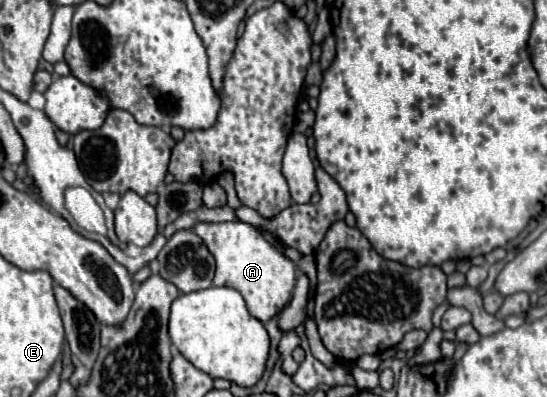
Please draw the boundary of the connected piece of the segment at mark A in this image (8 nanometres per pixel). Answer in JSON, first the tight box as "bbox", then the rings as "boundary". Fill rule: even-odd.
{"bbox":[194,221,296,323],"boundary":[[[202,221],[196,223],[194,233],[206,243],[208,251],[216,259],[214,285],[226,285],[238,289],[248,305],[250,315],[262,323],[276,317],[284,309],[294,289],[296,265],[260,229],[242,221],[230,221],[230,223]]]}

